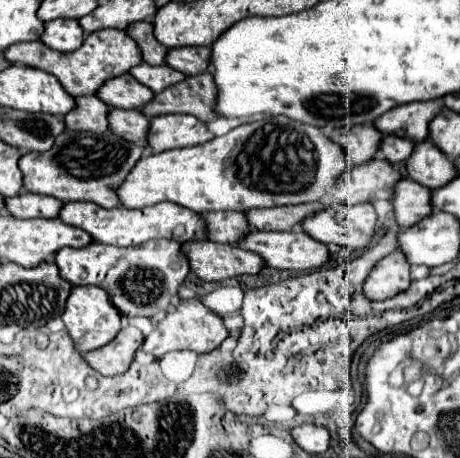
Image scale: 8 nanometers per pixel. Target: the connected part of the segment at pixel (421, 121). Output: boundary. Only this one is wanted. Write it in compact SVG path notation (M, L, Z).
M437 100L403 104L385 112L375 122L375 128L383 134L393 134L410 138L415 142L423 142L427 138L427 124L431 122L431 116L435 116L435 112L441 112Z

